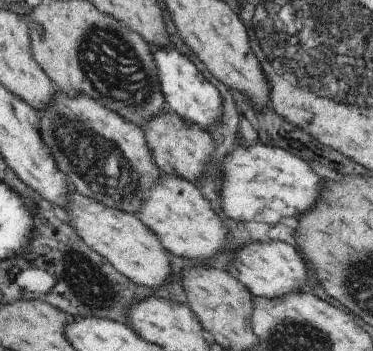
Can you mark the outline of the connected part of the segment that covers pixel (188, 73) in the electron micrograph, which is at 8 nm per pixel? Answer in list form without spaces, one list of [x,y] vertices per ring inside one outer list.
[[[172,44],[151,49],[160,84],[159,90],[164,96],[163,100],[167,109],[180,116],[184,121],[196,124],[208,131],[211,123],[220,119],[221,116],[221,99],[218,91],[202,77],[190,59],[178,53]]]

